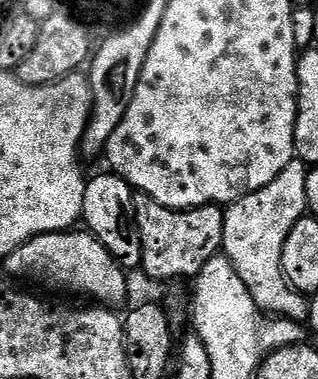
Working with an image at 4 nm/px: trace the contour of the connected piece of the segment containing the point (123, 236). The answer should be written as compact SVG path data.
M111 171L100 173L96 178L91 178L86 187L84 196L84 216L82 218L87 232L92 233L110 251L110 255L125 270L132 271L140 265L144 252L142 251L142 239L136 222L136 198L132 185L126 183L119 175Z

